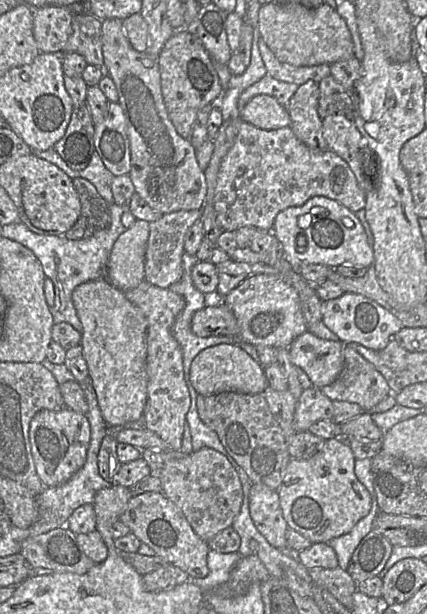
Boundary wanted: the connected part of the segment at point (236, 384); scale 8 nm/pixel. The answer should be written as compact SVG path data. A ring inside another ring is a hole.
M219 344L205 348L195 356L187 382L198 394L205 396L227 391L261 394L268 388L264 367L239 346Z

